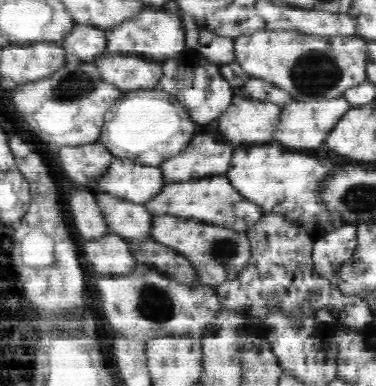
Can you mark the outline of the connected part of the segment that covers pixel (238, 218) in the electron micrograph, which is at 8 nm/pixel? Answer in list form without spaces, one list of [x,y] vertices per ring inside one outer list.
[[[207,175],[205,178],[166,182],[161,191],[144,204],[152,215],[173,214],[183,219],[243,232],[255,226],[263,214],[259,204],[237,191],[226,175]]]

